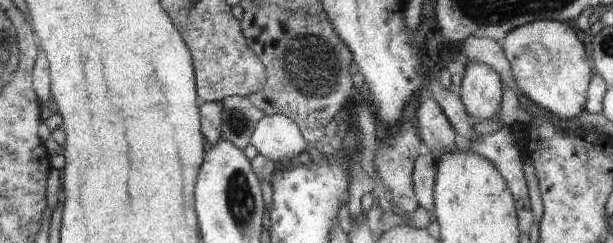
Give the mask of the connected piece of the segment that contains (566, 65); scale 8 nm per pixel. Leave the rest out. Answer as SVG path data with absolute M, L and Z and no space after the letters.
M553 20L531 22L513 29L499 45L509 60L518 89L533 104L548 113L557 115L559 119L579 117L581 112L585 110L587 89L589 89L589 81L591 81L594 72L590 58L585 53L584 43L577 38L577 30L573 30L569 23Z

